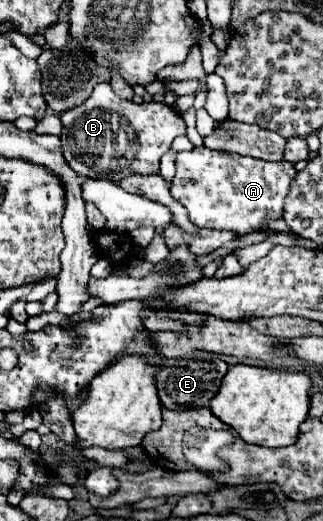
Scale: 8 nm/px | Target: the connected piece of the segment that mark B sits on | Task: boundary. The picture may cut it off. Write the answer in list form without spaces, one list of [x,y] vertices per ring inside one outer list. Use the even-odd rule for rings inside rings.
[[[103,82],[103,84],[97,84],[97,88],[93,90],[91,98],[85,100],[85,104],[61,114],[61,136],[59,138],[61,138],[61,152],[65,154],[65,162],[77,174],[87,176],[87,178],[95,178],[95,180],[105,176],[105,180],[121,182],[131,172],[143,174],[143,176],[157,174],[161,156],[171,148],[171,142],[181,134],[185,134],[185,122],[171,106],[167,106],[165,102],[161,102],[161,104],[157,104],[157,102],[135,104],[133,100],[119,98],[111,90],[111,86],[107,82]],[[131,128],[133,128],[133,160],[131,160]]]

